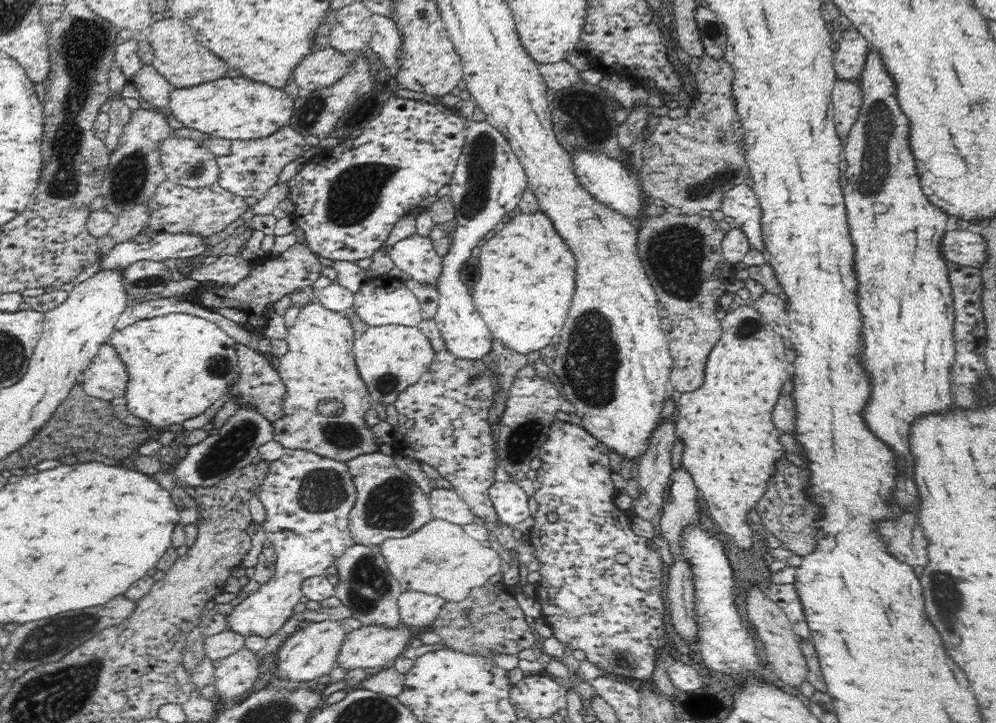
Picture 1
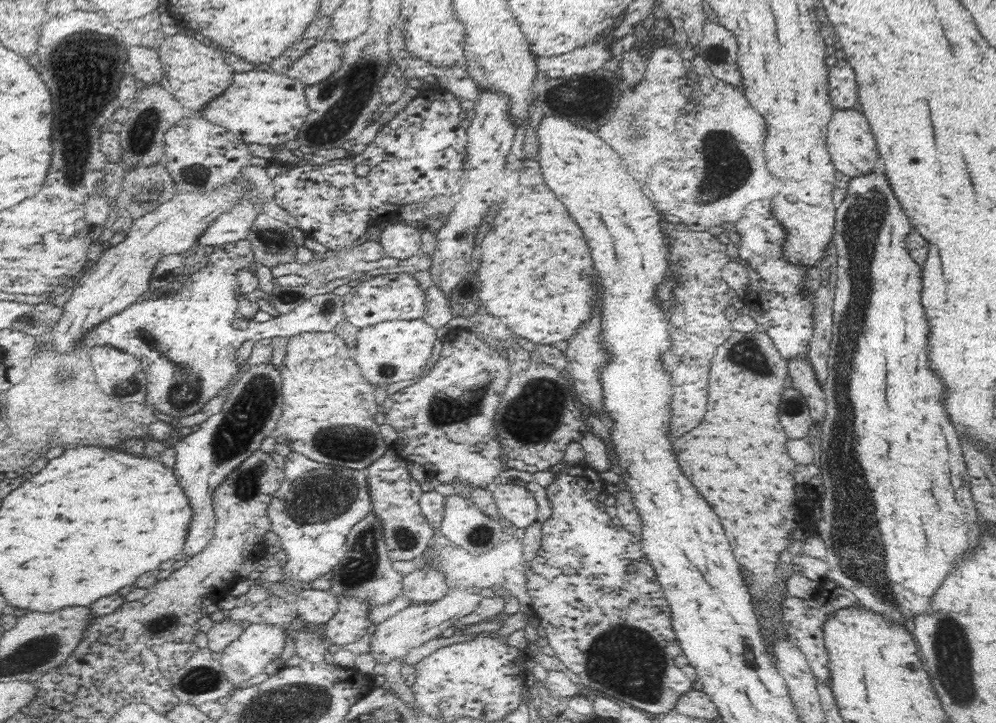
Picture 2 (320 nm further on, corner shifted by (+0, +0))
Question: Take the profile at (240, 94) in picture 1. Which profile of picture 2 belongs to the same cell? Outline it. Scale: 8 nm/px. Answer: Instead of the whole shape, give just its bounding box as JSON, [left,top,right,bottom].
[202,70,310,154]

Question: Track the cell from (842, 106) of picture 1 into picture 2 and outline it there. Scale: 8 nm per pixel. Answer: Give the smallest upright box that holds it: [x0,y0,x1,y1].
[827,110,880,181]

